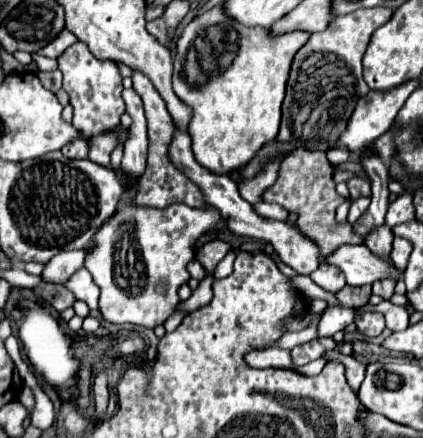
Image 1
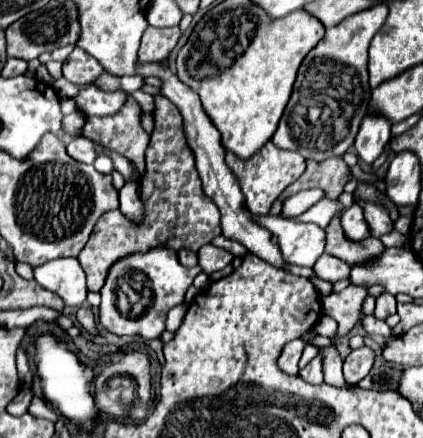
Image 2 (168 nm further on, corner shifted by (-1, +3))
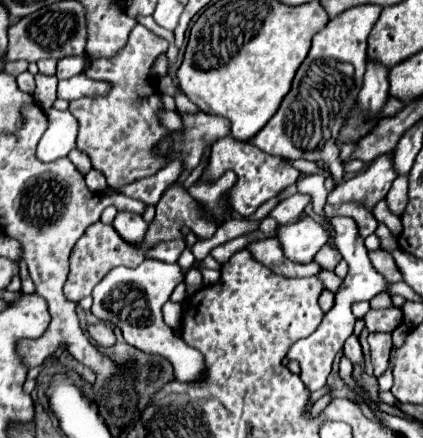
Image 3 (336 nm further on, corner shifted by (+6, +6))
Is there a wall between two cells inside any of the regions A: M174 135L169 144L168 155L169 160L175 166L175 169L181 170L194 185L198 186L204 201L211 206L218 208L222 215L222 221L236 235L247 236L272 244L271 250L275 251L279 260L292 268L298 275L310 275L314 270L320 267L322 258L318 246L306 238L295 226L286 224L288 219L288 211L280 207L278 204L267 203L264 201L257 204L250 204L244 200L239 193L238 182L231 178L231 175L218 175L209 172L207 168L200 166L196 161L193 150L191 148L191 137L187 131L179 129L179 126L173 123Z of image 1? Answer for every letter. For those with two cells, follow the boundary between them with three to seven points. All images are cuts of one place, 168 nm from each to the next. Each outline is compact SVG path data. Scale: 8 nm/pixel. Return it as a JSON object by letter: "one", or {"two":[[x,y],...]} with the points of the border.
{"A":{"two":[[253,205],[252,208],[260,215],[269,219],[284,221]]}}

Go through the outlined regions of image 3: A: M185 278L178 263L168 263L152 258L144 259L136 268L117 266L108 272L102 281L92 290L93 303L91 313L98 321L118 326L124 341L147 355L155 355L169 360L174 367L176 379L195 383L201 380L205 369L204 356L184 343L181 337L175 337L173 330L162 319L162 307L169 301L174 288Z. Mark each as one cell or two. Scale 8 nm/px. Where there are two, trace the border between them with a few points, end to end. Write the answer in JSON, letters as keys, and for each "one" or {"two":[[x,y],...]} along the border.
{"A":"one"}

